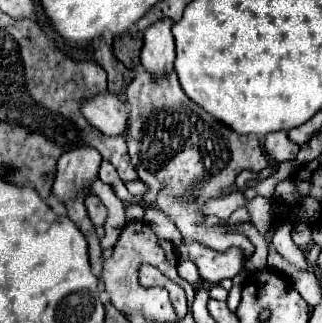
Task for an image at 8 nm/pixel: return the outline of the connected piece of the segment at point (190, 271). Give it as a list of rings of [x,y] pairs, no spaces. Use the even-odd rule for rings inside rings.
[[[179,261],[179,275],[181,275],[185,281],[189,281],[195,291],[197,291],[197,285],[201,285],[197,267],[195,267],[193,263],[189,263],[189,261]]]

